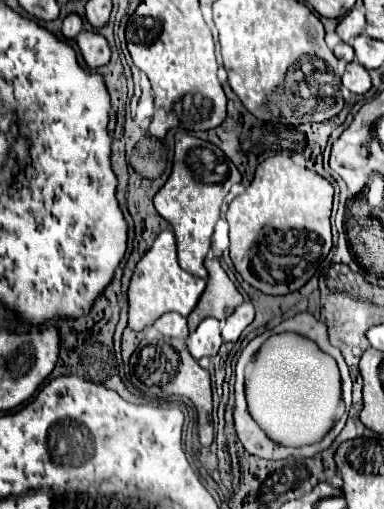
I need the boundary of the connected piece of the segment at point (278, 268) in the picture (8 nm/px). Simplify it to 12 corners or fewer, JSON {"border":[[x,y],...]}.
{"border":[[285,154],[225,214],[263,294],[305,286],[331,250],[333,186]]}

